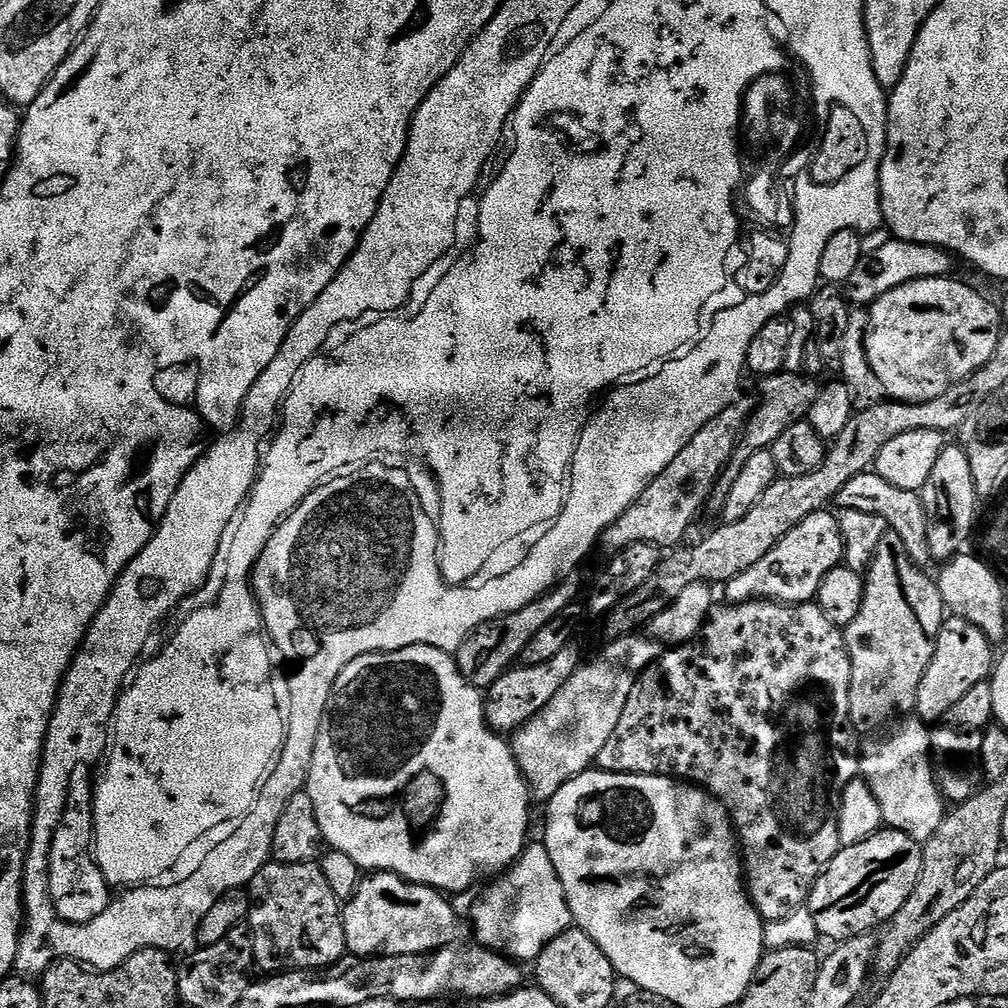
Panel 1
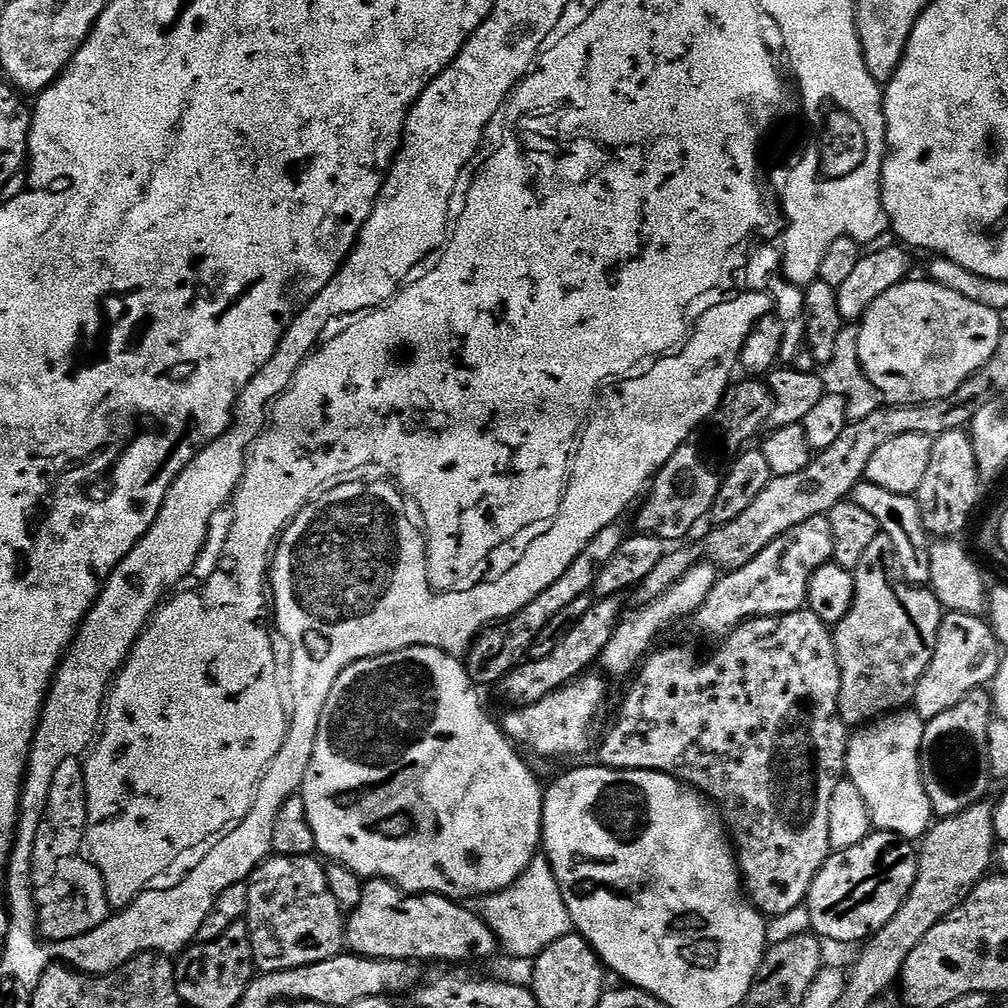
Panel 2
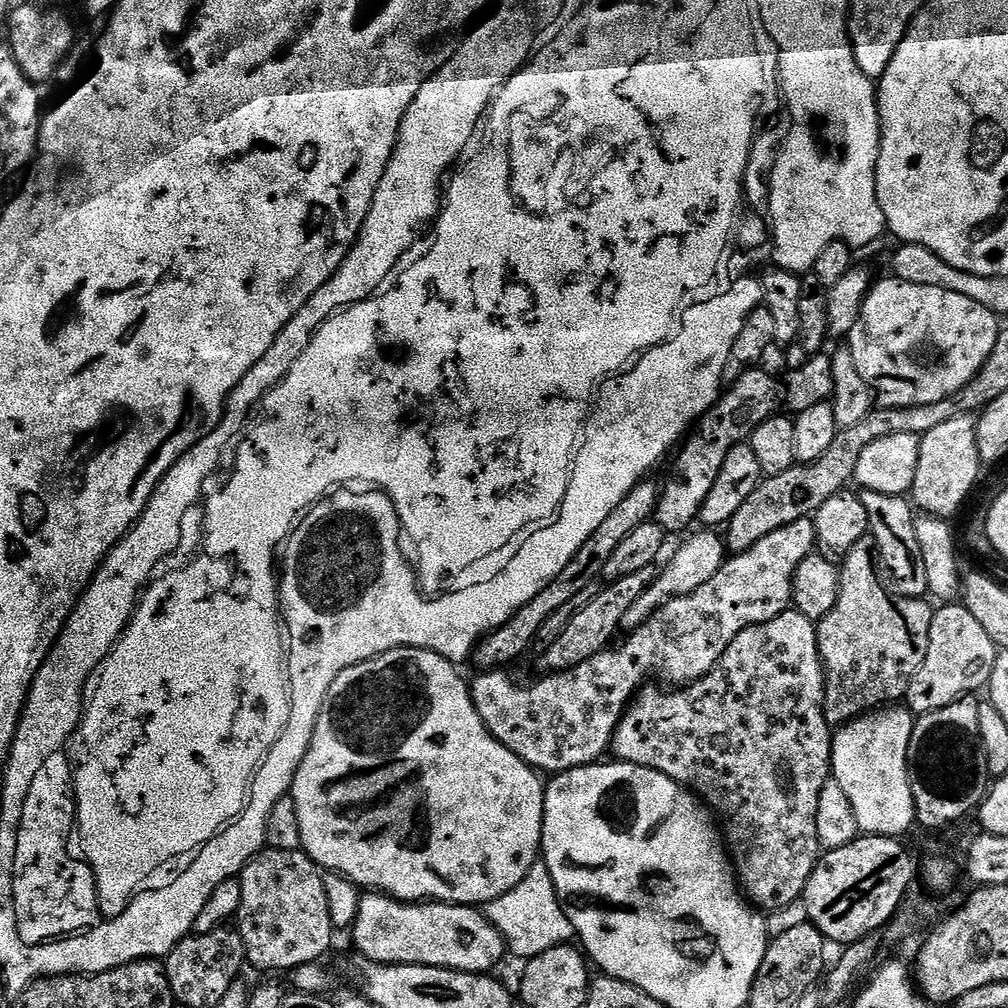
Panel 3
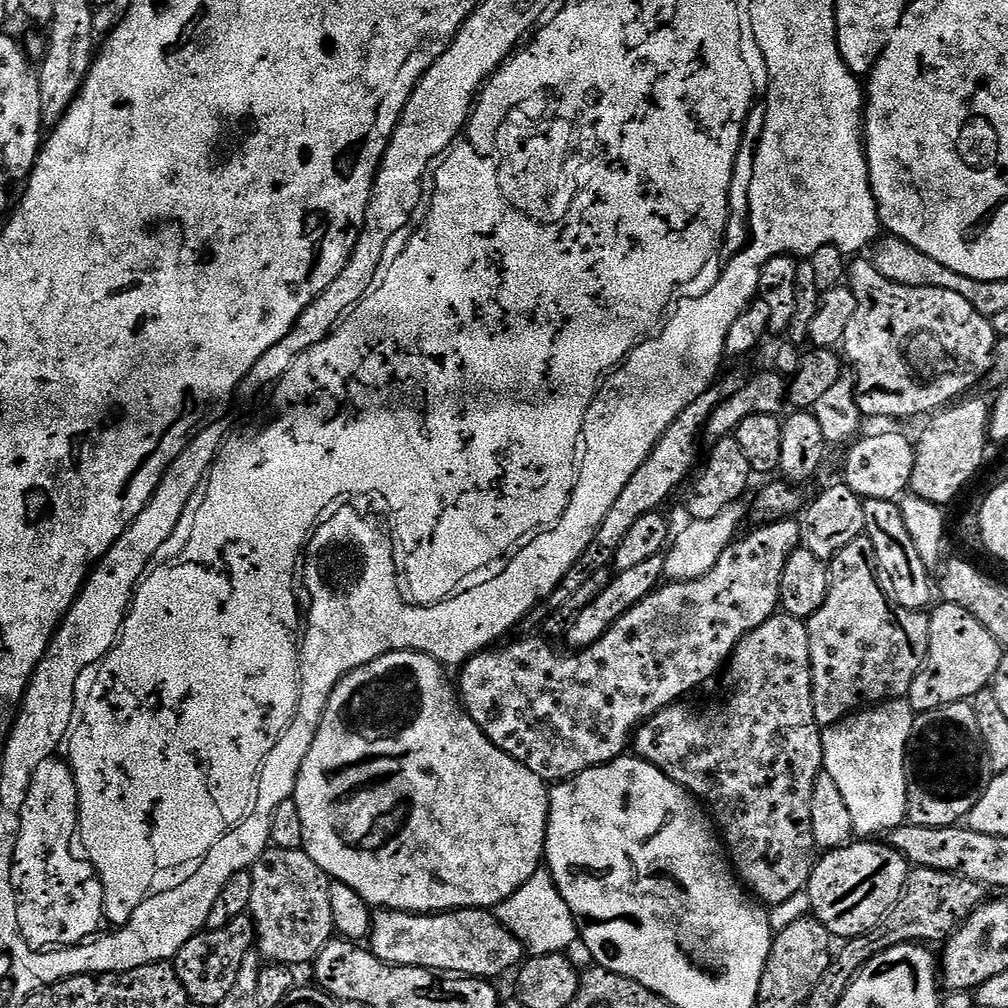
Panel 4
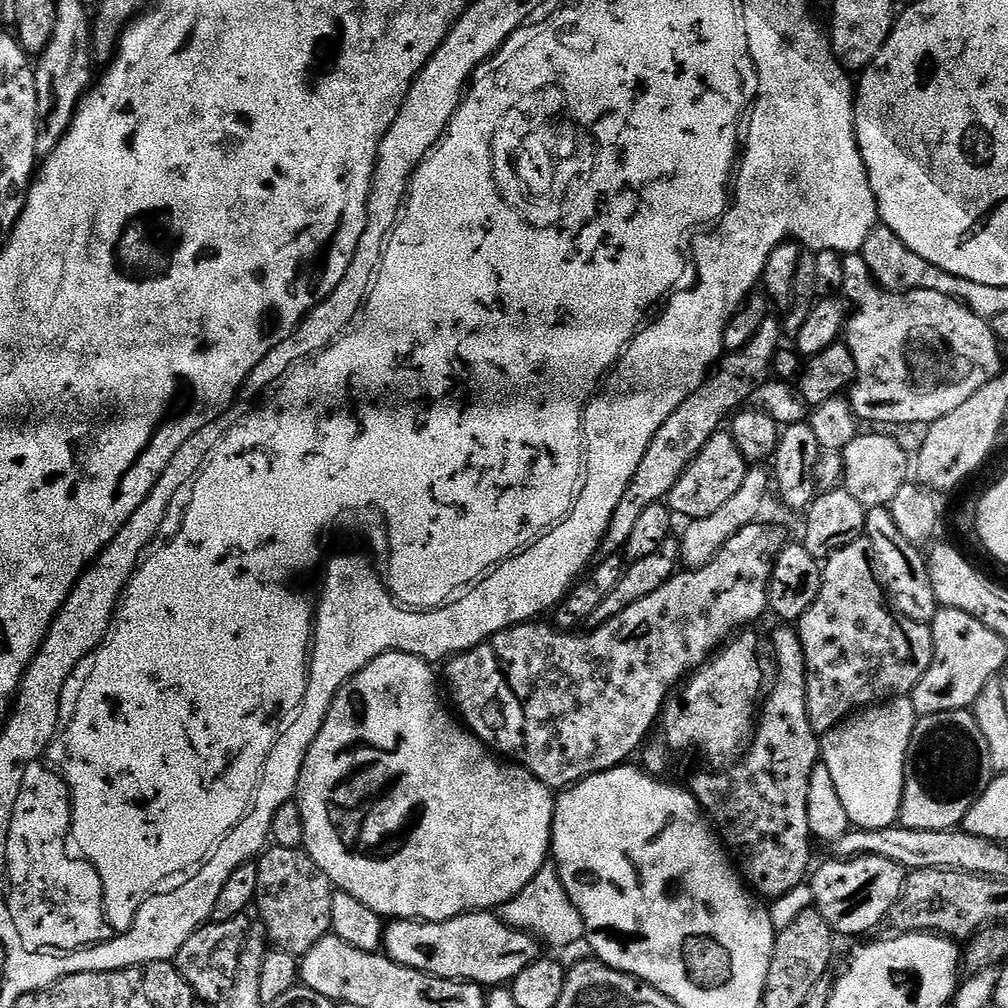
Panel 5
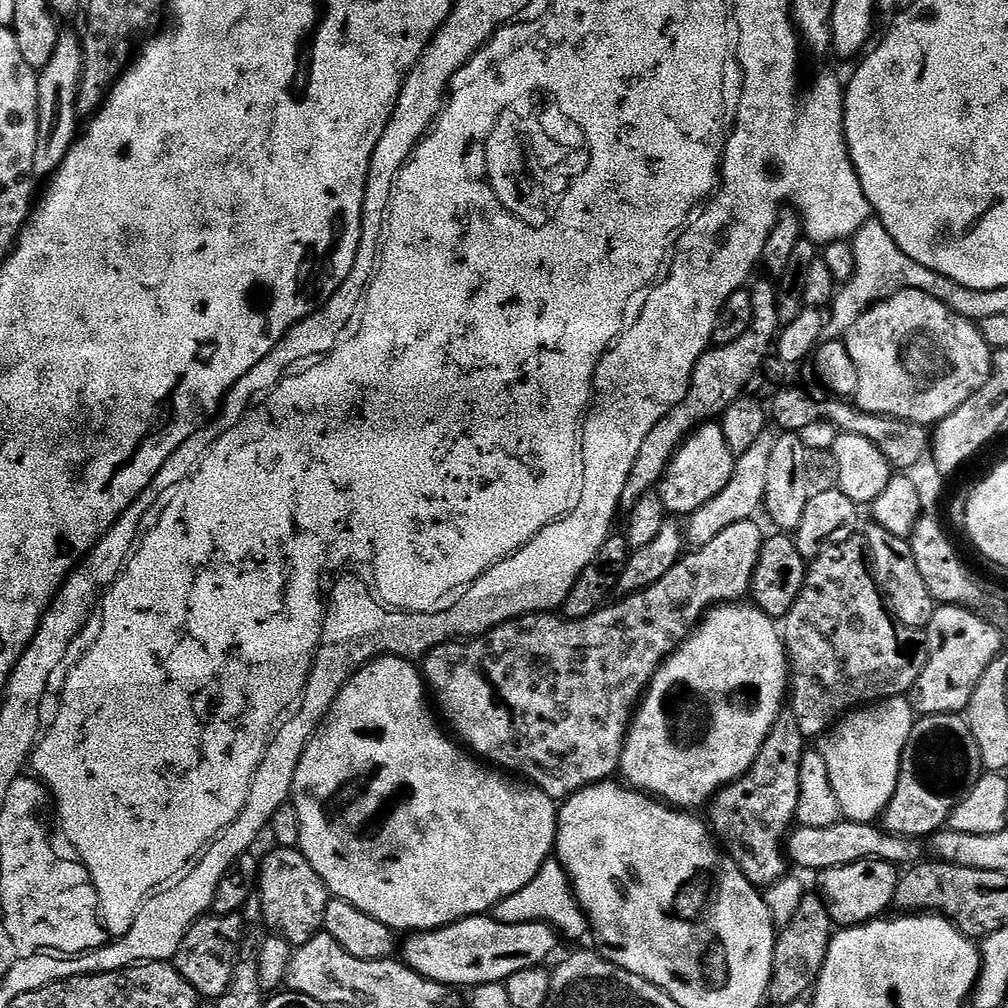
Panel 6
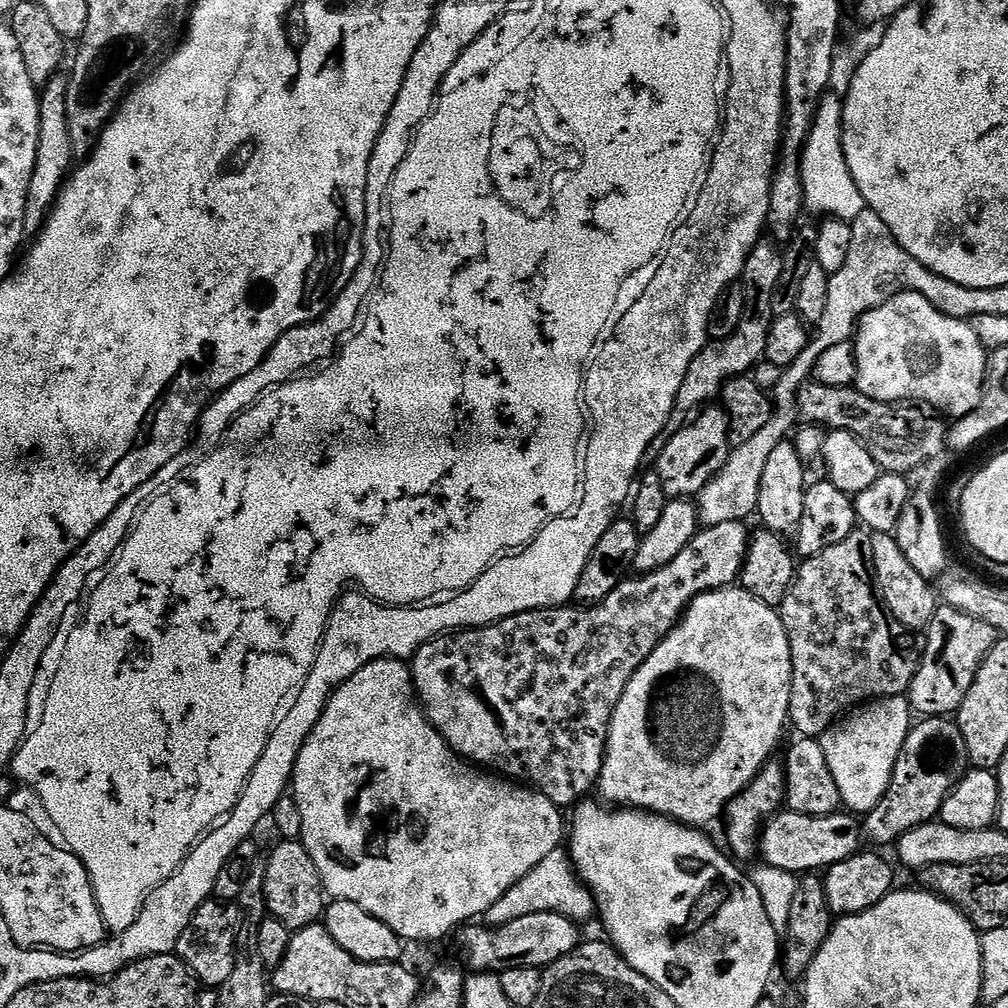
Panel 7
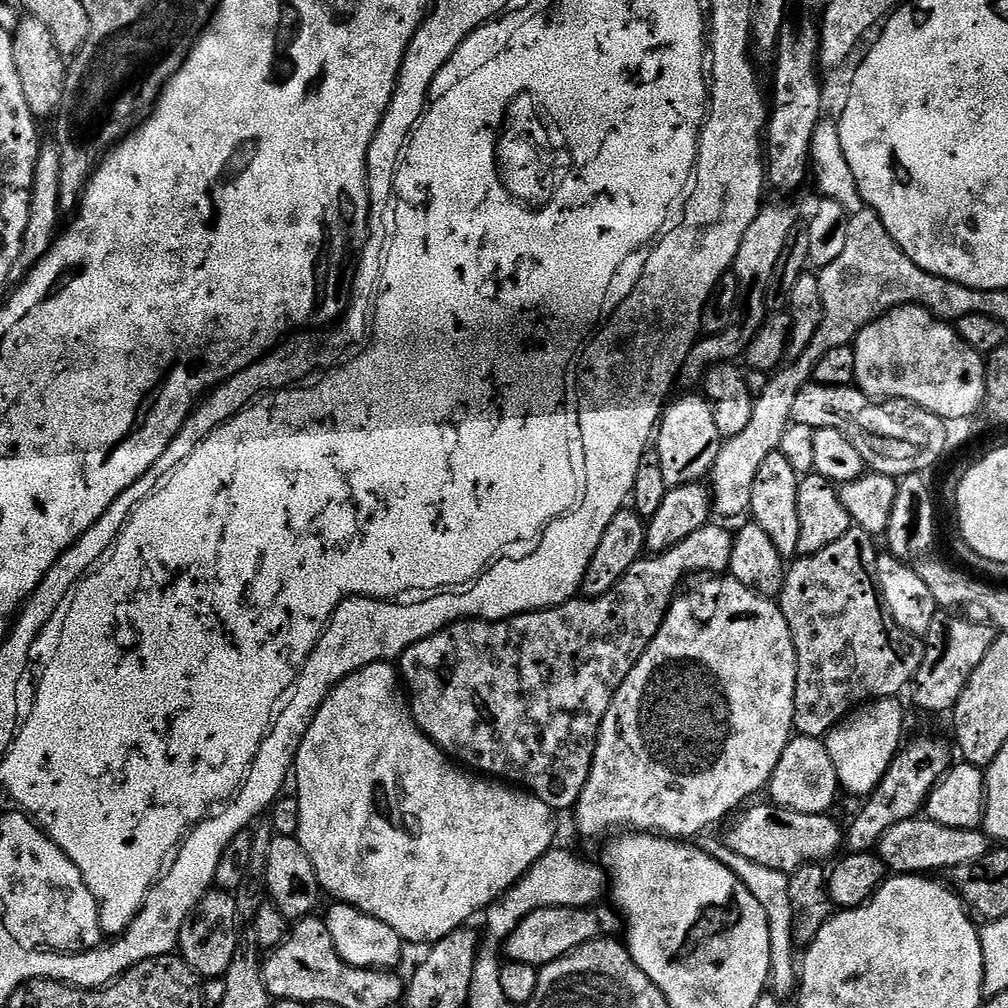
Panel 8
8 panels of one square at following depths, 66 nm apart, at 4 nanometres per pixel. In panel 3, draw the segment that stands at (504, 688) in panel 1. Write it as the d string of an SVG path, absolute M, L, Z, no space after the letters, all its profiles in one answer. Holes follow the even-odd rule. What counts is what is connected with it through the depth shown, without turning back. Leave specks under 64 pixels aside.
M655 567L643 568L634 574L626 574L605 583L597 596L590 598L590 602L586 602L586 606L582 606L582 610L578 610L578 614L570 618L570 626L566 626L564 633L543 649L544 657L540 660L544 668L542 670L549 673L564 672L574 666L582 666L582 662L586 662L586 658L594 658L594 654L605 652L621 635L626 610L630 610L630 606L634 606L634 602L642 598L642 594L656 580L657 575Z

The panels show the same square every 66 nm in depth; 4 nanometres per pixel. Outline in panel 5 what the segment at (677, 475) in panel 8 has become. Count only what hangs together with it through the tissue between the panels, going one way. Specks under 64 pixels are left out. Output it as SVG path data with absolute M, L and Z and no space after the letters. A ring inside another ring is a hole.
M731 431L716 432L688 463L688 469L674 482L674 486L668 491L666 503L677 517L685 516L683 518L685 521L706 518L738 492L749 467L748 461L738 450Z

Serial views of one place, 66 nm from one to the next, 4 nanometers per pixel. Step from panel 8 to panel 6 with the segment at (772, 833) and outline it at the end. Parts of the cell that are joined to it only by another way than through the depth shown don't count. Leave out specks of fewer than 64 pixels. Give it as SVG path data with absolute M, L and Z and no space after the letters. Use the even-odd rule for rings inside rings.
M841 818L834 826L793 827L786 841L786 855L793 865L813 868L816 874L825 868L841 868L863 860L885 860L887 864L911 866L921 859L921 841L907 836L895 836L875 823L854 822Z

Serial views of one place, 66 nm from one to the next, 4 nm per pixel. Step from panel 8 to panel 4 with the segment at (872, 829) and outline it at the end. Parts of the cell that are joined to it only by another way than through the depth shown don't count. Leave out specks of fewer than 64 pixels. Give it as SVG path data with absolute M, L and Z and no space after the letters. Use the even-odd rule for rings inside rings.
M947 704L919 713L904 765L908 783L907 823L931 828L957 827L978 806L978 798L986 794L986 786L990 786L994 775L972 704Z

